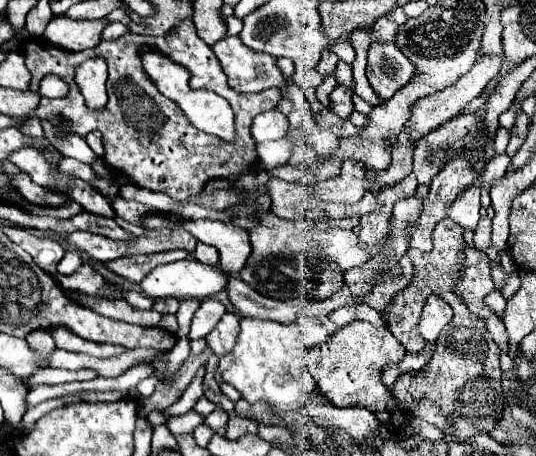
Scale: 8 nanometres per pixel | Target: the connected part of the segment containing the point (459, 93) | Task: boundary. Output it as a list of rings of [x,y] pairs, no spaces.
[[[489,55],[489,57],[479,57],[477,63],[469,69],[469,73],[461,75],[453,85],[441,89],[439,93],[433,93],[429,97],[423,97],[421,101],[413,103],[413,109],[409,113],[409,121],[407,121],[407,131],[413,133],[413,141],[417,141],[419,137],[423,137],[425,133],[429,133],[431,129],[437,129],[439,125],[443,125],[445,121],[449,121],[451,117],[455,117],[469,101],[477,99],[483,89],[487,87],[487,83],[491,79],[495,79],[499,75],[499,69],[501,69],[501,55]]]

